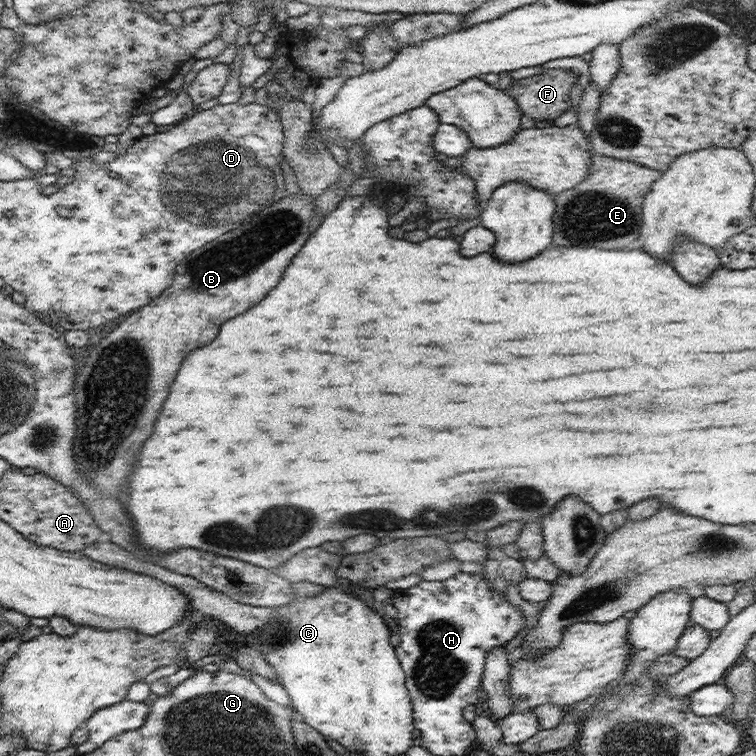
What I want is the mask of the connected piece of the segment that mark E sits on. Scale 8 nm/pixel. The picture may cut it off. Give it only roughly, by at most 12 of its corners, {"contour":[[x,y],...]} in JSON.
{"contour":[[596,152],[552,246],[634,246],[663,172]]}

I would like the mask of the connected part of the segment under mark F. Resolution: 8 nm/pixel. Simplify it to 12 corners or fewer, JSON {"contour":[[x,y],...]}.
{"contour":[[571,68],[513,79],[504,90],[534,120],[571,107]]}

